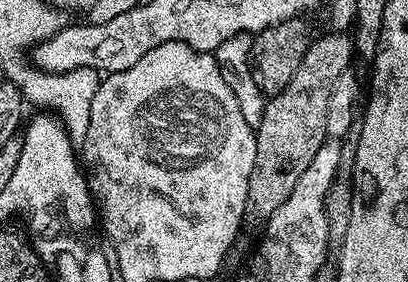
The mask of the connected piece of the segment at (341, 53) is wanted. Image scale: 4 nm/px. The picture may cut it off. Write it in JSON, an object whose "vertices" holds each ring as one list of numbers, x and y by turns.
{"vertices":[[327,31,324,37,319,37,316,41,314,38,307,46,307,53,303,56,301,67,297,67,297,75,293,75,293,79,289,79,289,87,285,87,285,91,281,91,264,104,263,118,255,129,257,159,253,167,253,175,249,179,249,195,245,214,248,222,266,223,268,221,273,215,273,211,277,211,277,207,281,207,281,203,285,203,285,199,289,199,289,191,293,191,293,187,297,187,297,179,301,179,301,175,305,175,305,167,309,167,309,163,313,163,313,155,317,155,323,142,328,140,327,116,329,115,331,91,340,78,346,74,343,72,346,71,347,64,351,61,351,52,354,51,356,45,356,42,354,40,351,42,349,38,347,33,334,31]]}

